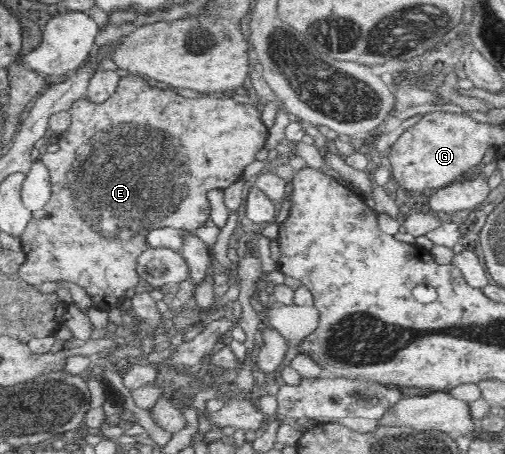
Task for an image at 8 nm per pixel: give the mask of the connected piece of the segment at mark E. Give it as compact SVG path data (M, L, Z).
M119 72L119 76L117 89L112 91L112 94L109 94L105 101L95 103L85 95L73 100L66 109L65 112L70 115L71 123L61 135L57 135L59 151L55 151L55 153L47 152L40 157L47 166L50 177L51 198L40 210L45 211L45 217L41 216L40 219L31 217L19 237L23 253L25 253L25 261L19 267L20 278L25 279L25 282L33 283L35 286L44 282L74 283L91 297L93 306L99 306L101 309L106 308L107 311L117 306L124 307L127 305L128 300L126 299L125 291L130 287L133 287L136 291L143 288L137 275L137 267L138 257L147 248L144 238L142 238L144 230L155 226L169 226L185 227L186 229L197 231L197 228L201 227L209 219L209 205L204 193L211 188L225 189L239 176L243 175L245 167L255 160L255 155L263 148L265 141L268 139L268 129L263 124L260 109L257 109L253 104L237 102L229 93L188 94L161 84L158 87L157 85L151 85L143 75Z

